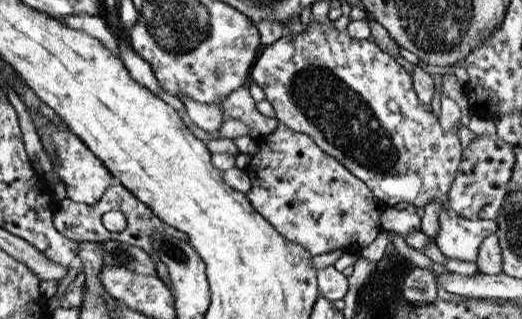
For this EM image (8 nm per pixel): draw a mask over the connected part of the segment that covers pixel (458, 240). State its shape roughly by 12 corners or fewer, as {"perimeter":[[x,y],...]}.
{"perimeter":[[442,209],[436,245],[444,257],[476,261],[496,221]]}

